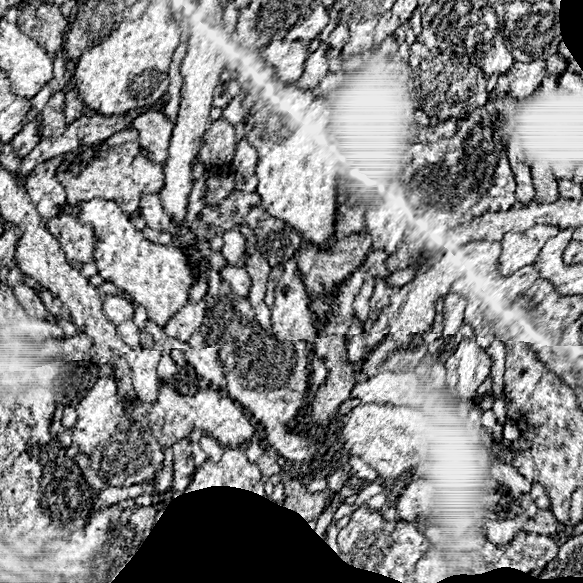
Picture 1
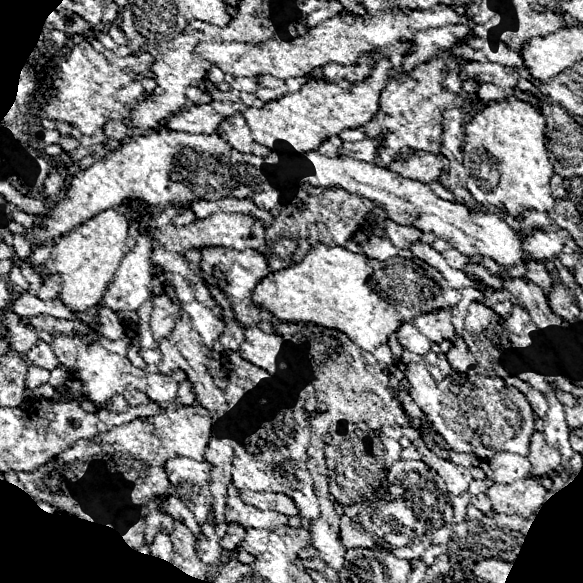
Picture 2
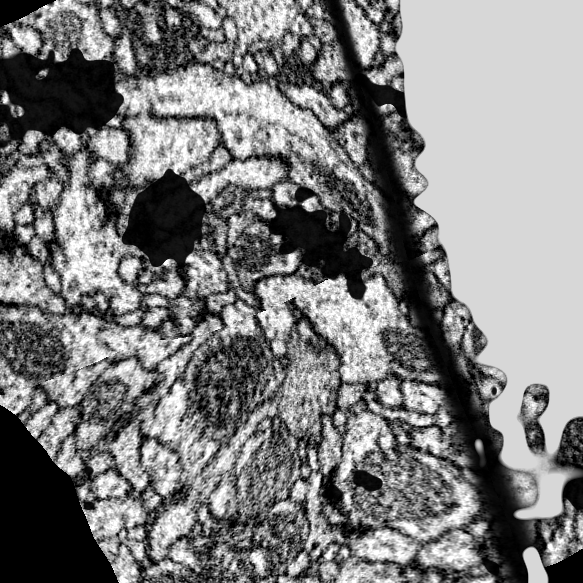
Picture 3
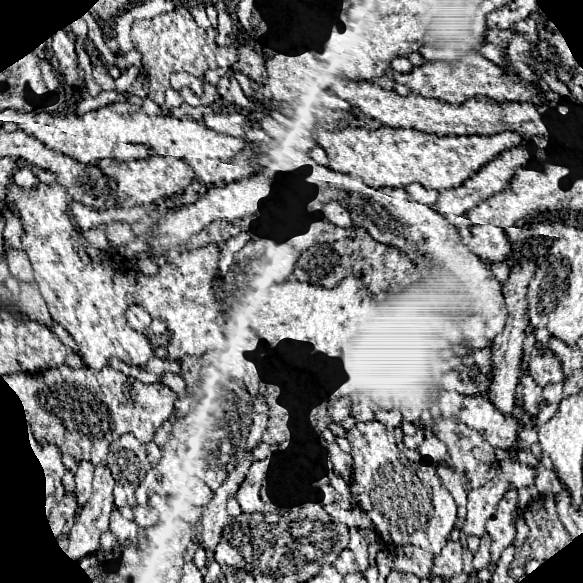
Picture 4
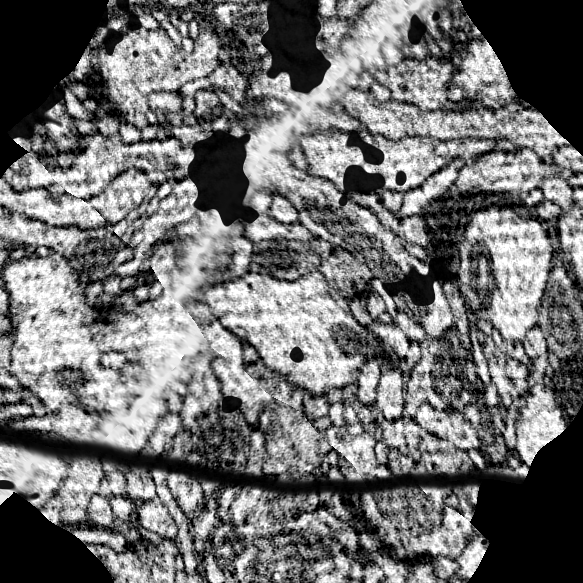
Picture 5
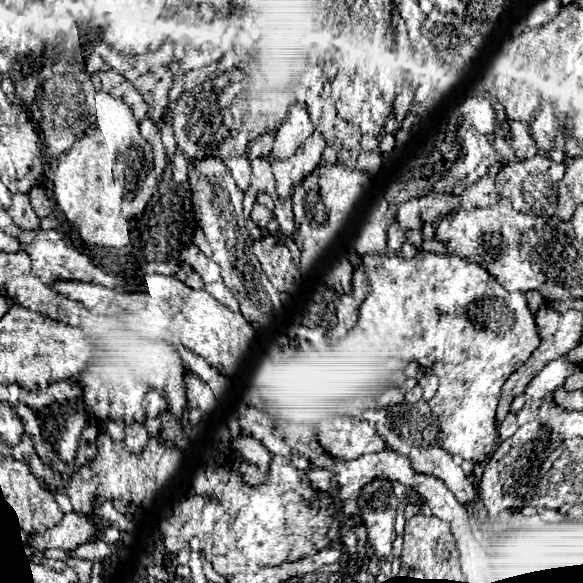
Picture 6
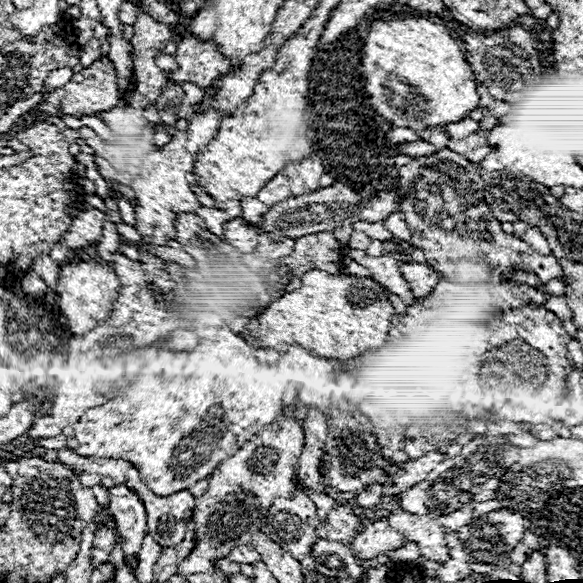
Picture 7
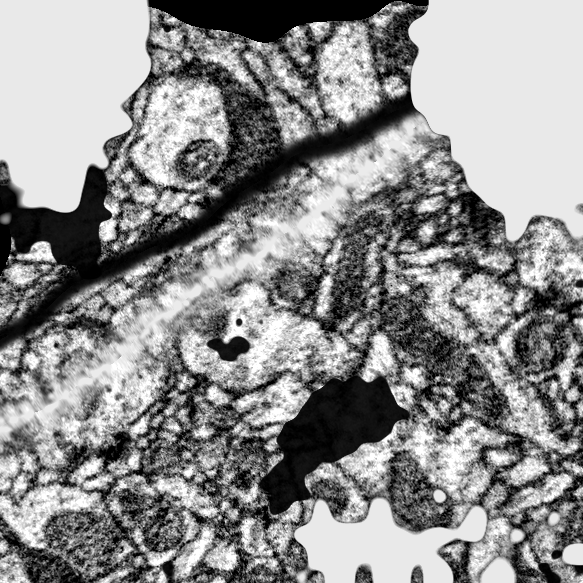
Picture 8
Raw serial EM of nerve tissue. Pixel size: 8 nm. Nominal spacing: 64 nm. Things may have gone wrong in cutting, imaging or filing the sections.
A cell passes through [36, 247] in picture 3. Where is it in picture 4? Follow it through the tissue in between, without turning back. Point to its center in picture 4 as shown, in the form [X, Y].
[33, 305]

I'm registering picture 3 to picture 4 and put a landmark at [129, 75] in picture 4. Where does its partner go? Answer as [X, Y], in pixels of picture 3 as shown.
[210, 34]

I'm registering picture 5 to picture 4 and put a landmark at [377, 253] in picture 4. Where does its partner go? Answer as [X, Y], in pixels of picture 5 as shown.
[332, 252]

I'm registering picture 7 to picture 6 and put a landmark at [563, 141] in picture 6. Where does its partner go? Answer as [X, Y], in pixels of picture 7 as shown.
[325, 575]

